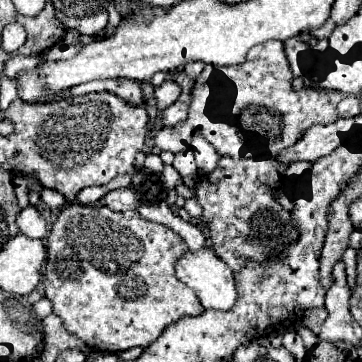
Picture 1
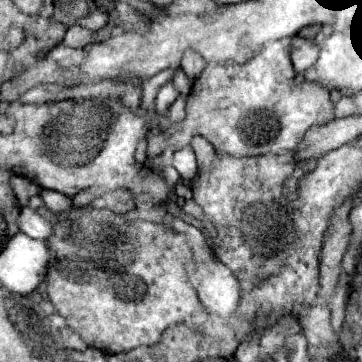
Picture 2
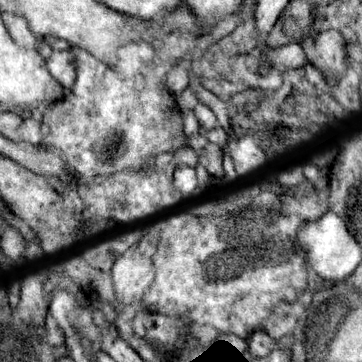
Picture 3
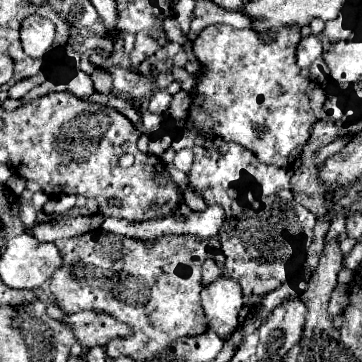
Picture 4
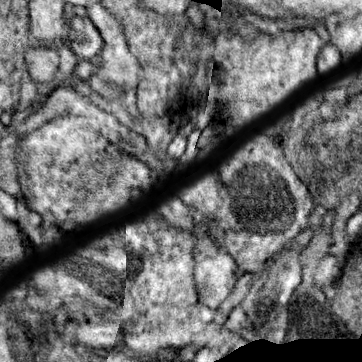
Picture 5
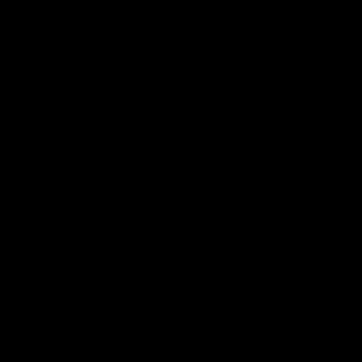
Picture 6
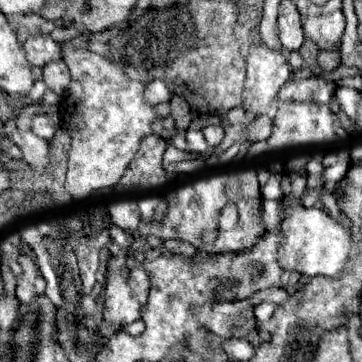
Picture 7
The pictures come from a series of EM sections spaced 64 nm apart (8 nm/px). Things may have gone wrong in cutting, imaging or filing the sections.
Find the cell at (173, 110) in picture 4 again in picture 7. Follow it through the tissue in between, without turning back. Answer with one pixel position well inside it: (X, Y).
(194, 141)

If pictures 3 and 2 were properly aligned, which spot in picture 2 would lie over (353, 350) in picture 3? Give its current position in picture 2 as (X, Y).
(5, 356)

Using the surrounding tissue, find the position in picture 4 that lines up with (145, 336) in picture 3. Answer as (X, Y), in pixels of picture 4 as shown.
(207, 356)

